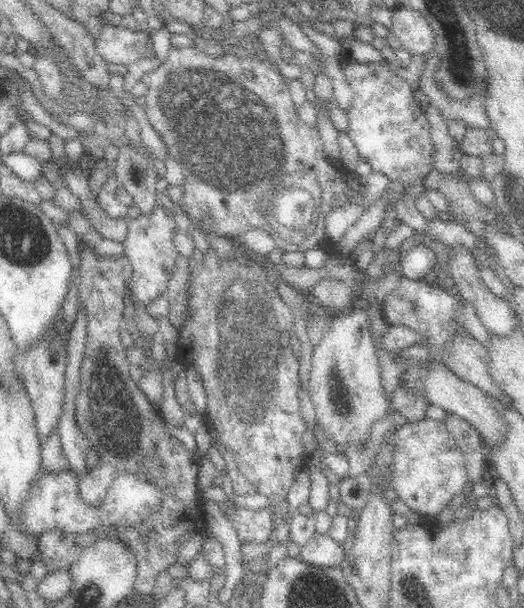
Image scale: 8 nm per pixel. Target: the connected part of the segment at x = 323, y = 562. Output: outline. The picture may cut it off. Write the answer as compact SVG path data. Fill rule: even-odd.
M317 534L305 548L300 549L299 559L315 569L340 569L347 555L343 545L332 541L329 534Z

